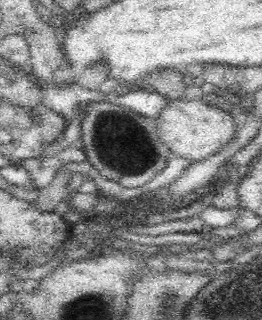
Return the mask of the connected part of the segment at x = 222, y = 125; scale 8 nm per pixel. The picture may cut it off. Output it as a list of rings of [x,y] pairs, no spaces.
[[[201,99],[168,100],[155,119],[160,140],[168,146],[174,157],[197,162],[222,150],[232,139],[240,118],[233,118],[230,111],[208,105]]]

